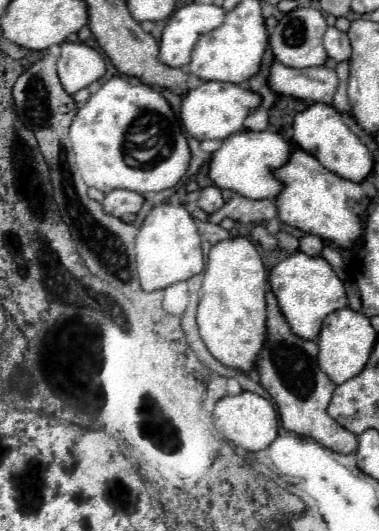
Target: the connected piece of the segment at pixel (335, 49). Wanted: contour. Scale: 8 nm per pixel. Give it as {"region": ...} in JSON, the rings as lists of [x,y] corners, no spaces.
{"region":[[[330,26],[324,34],[324,48],[328,52],[328,56],[336,62],[344,62],[350,58],[350,42],[348,42],[348,36],[340,30],[336,30],[334,26]]]}

